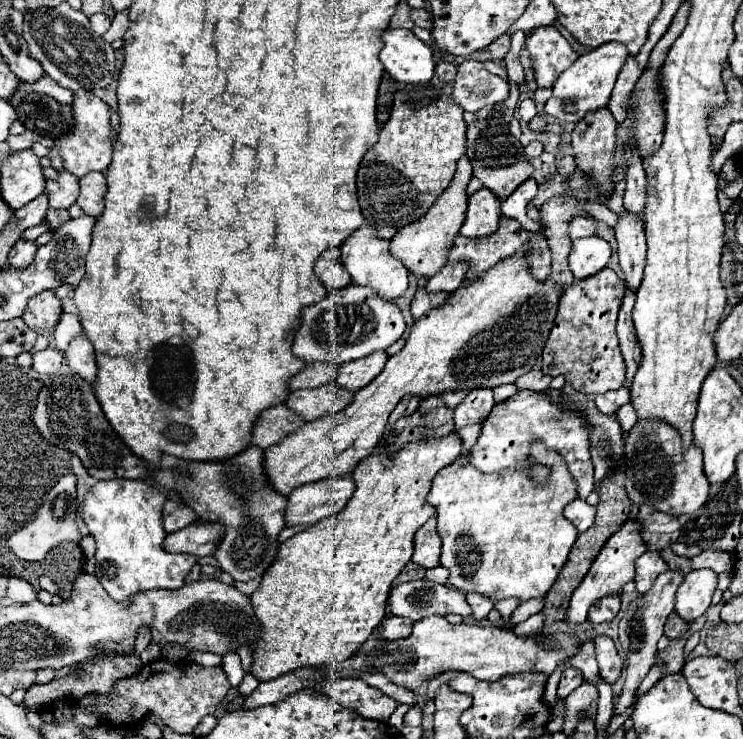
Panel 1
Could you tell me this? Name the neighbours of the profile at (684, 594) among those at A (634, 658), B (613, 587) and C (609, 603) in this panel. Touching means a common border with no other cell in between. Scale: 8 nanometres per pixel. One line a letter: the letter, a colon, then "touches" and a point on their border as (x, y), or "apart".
A: touches (675, 593)
B: apart
C: apart

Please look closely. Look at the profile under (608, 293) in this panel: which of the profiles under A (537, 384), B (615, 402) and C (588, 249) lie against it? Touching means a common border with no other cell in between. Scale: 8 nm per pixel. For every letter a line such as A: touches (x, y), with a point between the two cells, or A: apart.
A: touches (546, 373)
B: touches (609, 390)
C: touches (591, 274)

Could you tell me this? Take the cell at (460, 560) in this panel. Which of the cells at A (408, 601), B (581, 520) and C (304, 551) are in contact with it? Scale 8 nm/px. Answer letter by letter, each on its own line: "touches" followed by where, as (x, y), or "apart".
A: touches (456, 589)
B: touches (567, 518)
C: touches (433, 480)

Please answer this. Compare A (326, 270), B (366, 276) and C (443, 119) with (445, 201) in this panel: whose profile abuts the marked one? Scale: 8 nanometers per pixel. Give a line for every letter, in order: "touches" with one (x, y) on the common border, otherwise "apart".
A: apart
B: touches (397, 259)
C: touches (438, 197)

